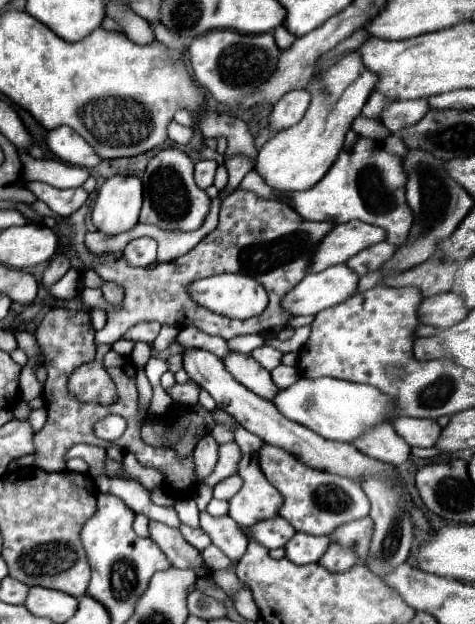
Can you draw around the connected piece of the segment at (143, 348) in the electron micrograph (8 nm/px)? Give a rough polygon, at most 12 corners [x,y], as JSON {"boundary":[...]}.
{"boundary":[[136,342],[131,359],[144,367],[151,357],[151,346]]}

